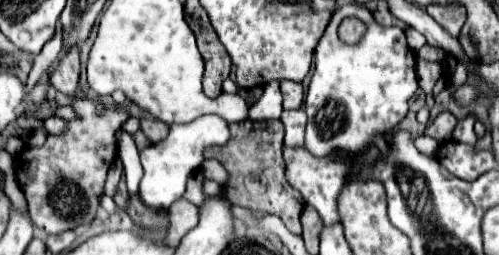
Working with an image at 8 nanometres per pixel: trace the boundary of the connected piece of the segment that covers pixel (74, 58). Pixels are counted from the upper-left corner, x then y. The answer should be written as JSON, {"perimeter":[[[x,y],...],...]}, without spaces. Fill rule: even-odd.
{"perimeter":[[[72,48],[64,58],[60,58],[56,68],[50,68],[48,72],[52,74],[50,82],[58,92],[62,92],[66,96],[74,96],[78,90],[78,80],[80,80],[78,48]]]}

